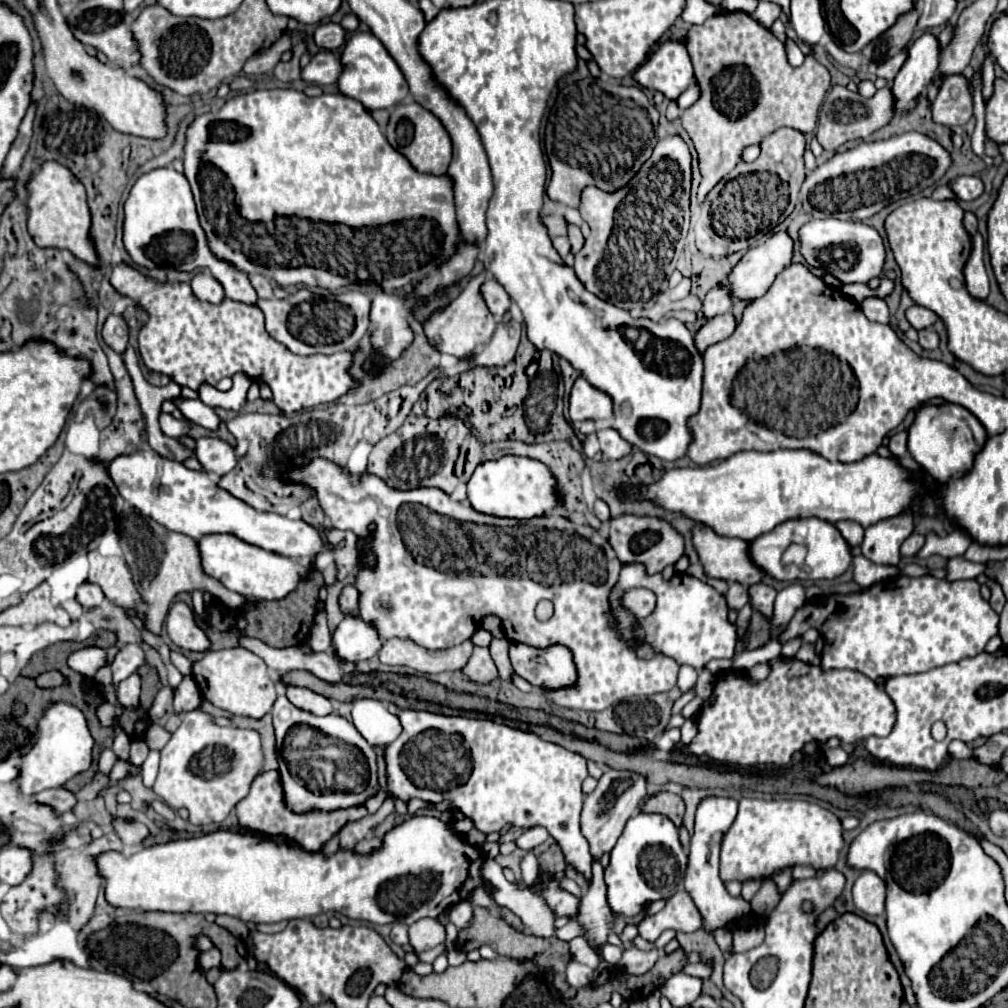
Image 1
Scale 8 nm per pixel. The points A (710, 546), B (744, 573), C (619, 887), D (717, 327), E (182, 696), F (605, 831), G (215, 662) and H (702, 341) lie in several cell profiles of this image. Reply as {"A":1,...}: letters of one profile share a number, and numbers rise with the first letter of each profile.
{"A":1,"B":1,"C":2,"D":3,"E":4,"F":5,"G":6,"H":3}

